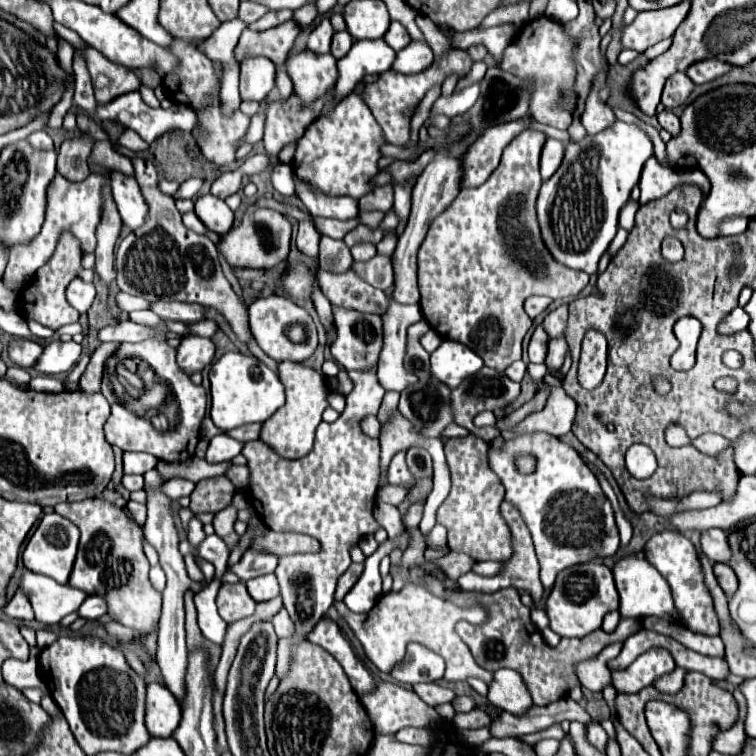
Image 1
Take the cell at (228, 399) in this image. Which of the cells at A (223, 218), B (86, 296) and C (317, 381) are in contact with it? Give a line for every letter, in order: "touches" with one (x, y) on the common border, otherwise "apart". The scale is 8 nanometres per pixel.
A: apart
B: apart
C: touches (283, 403)

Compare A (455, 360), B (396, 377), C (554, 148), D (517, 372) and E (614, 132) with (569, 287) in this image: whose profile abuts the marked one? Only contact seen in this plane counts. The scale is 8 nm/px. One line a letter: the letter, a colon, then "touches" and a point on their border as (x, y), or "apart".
A: touches (468, 347)
B: touches (421, 311)
C: touches (539, 159)
D: touches (512, 363)
E: touches (546, 244)

